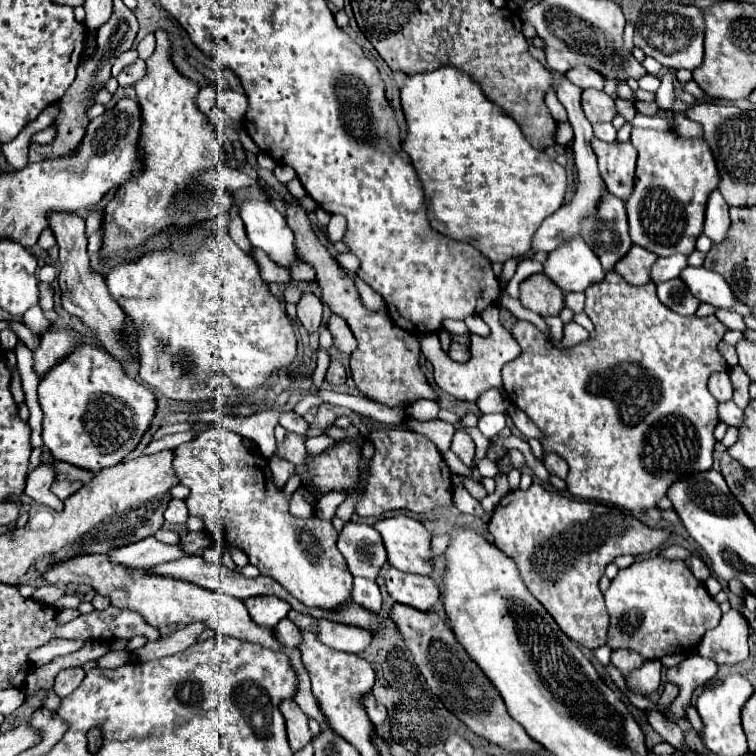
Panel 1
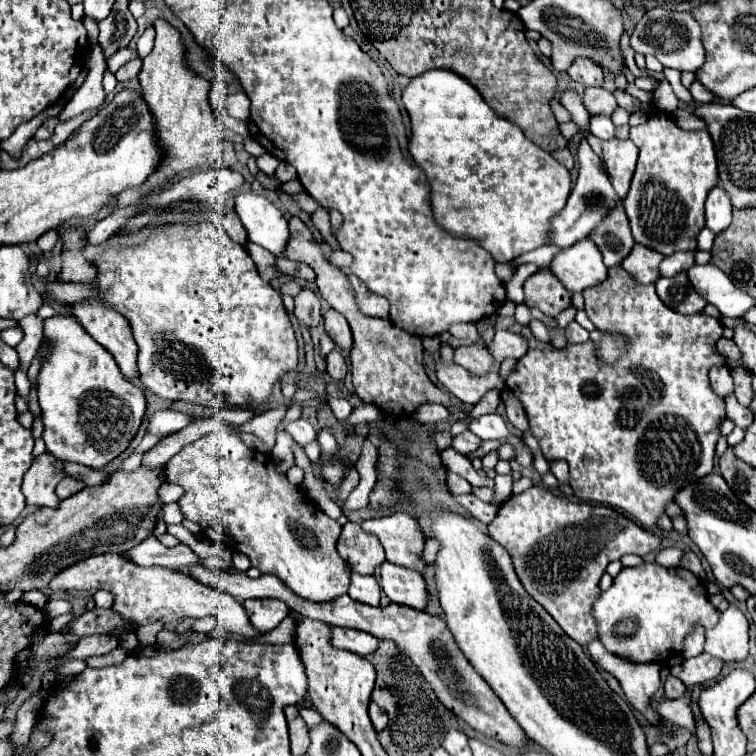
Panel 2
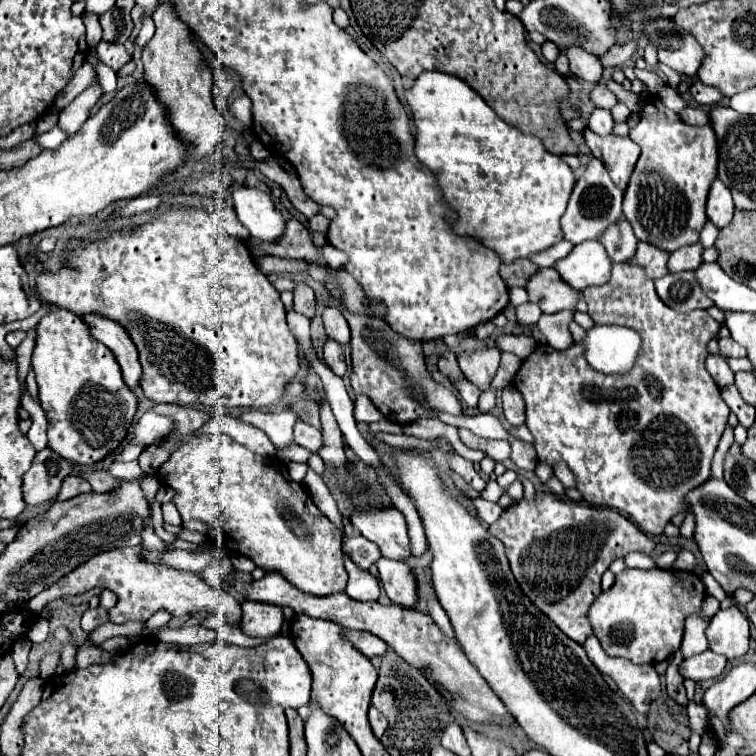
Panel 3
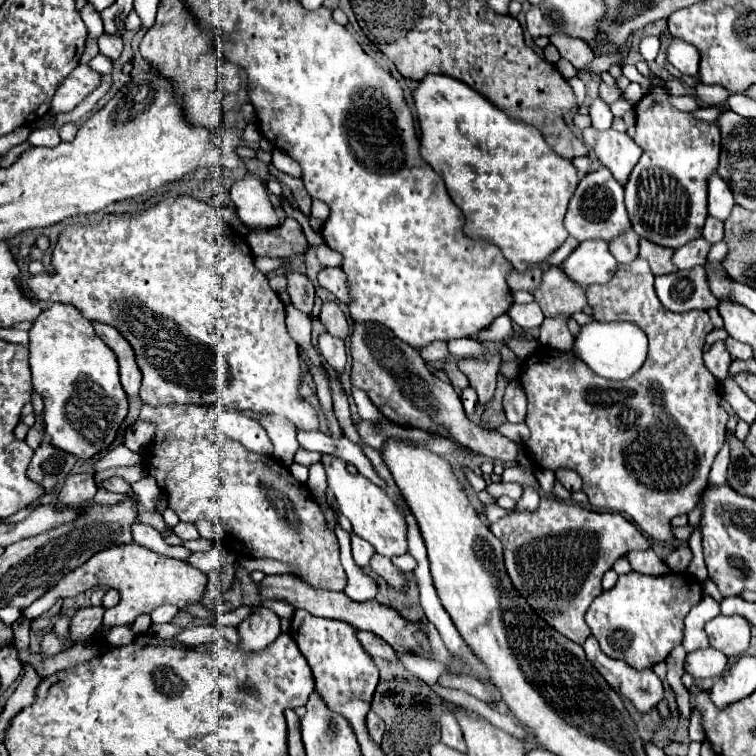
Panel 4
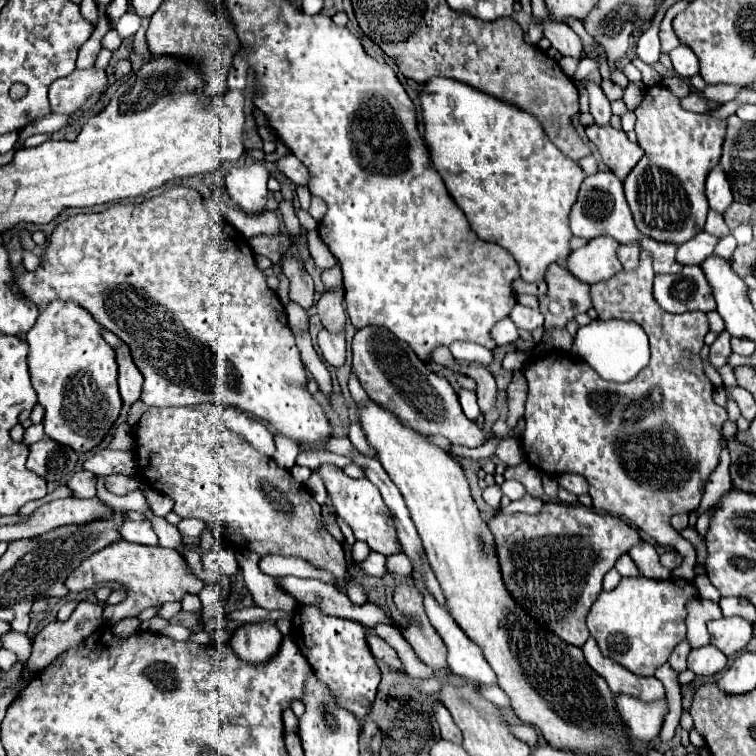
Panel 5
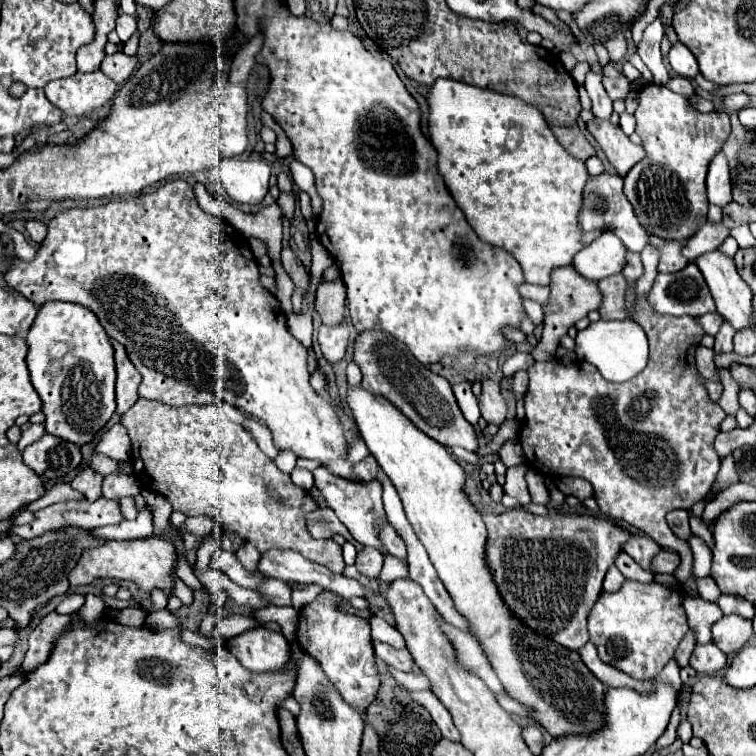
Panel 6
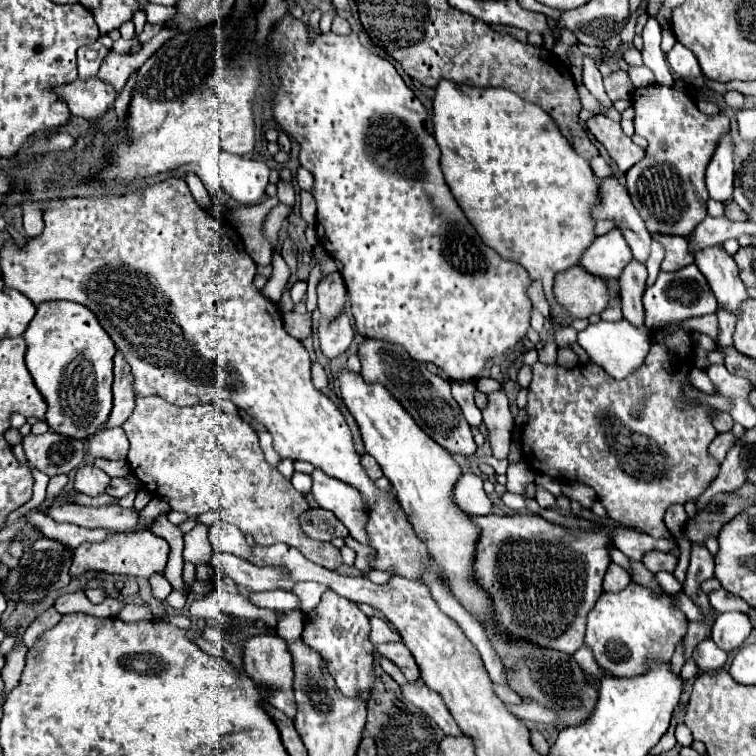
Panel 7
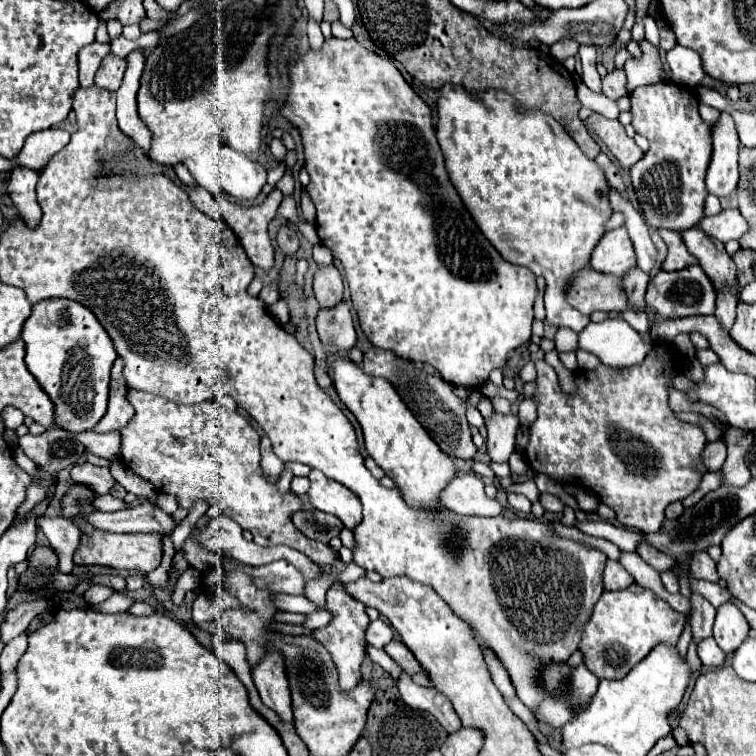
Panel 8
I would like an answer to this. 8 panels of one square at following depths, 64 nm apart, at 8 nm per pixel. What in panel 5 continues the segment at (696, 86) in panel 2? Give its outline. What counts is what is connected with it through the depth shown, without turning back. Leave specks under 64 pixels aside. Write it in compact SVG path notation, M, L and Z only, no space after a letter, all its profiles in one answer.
M716 84L716 86L706 86L702 90L702 98L716 102L716 104L724 104L728 100L732 100L742 88L738 86L726 86L726 84Z

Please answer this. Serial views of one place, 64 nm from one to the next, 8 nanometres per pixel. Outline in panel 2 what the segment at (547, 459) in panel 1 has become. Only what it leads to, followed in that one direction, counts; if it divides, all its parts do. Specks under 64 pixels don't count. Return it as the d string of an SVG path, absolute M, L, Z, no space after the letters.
M562 460L550 462L550 472L558 478L558 482L568 482L568 464Z

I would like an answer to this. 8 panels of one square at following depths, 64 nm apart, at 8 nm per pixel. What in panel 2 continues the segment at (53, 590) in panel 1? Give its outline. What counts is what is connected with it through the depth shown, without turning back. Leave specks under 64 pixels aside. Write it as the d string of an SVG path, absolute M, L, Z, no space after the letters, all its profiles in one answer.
M32 590L32 592L26 592L26 594L22 596L22 602L32 604L32 606L36 606L36 608L44 608L48 600L50 600L50 594L44 592L44 590Z

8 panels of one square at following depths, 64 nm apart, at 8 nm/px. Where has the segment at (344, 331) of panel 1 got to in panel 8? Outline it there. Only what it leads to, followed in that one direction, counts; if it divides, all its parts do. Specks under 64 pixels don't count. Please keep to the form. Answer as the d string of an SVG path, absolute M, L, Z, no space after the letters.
M334 266L320 268L314 274L314 296L320 308L334 308L344 300L344 282Z

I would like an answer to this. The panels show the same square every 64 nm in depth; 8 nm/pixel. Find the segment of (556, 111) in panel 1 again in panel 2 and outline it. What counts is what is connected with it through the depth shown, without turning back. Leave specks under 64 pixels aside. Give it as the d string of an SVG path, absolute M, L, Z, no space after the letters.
M556 98L550 101L551 109L558 123L564 123L571 120L570 113L557 101Z

